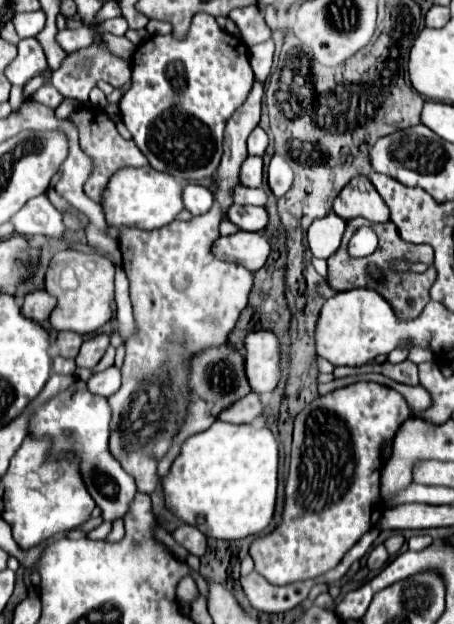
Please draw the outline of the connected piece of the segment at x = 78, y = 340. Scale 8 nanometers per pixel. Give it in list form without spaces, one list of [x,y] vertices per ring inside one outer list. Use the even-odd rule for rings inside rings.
[[[59,332],[57,334],[57,348],[59,348],[59,356],[63,356],[63,358],[75,358],[81,344],[83,344],[81,334],[75,334],[75,332]]]

